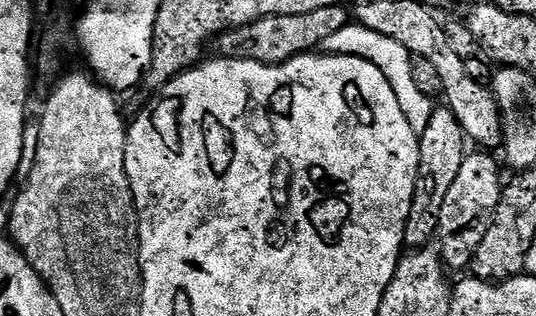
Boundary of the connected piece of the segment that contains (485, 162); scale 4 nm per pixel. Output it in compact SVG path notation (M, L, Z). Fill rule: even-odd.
M465 153L462 168L442 203L442 216L438 216L436 238L440 259L452 272L467 271L471 267L474 252L478 252L478 244L482 244L486 232L490 232L490 224L494 220L494 212L500 199L502 181L500 182L500 170L496 167L495 160L488 155L491 153L476 153L480 154Z

